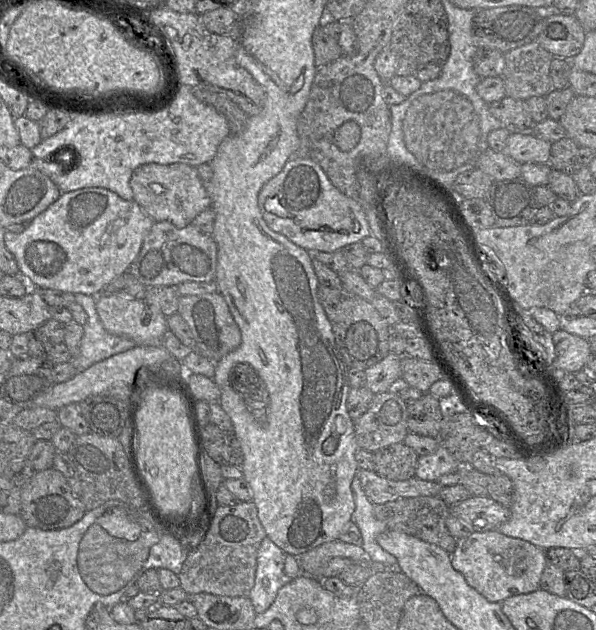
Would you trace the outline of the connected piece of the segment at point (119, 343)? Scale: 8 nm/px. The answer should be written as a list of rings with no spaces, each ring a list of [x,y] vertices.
[[[78,293],[75,294],[75,301],[87,313],[80,350],[78,355],[72,359],[77,371],[87,369],[99,361],[137,345],[132,339],[112,334],[104,328],[97,313],[96,296]]]

